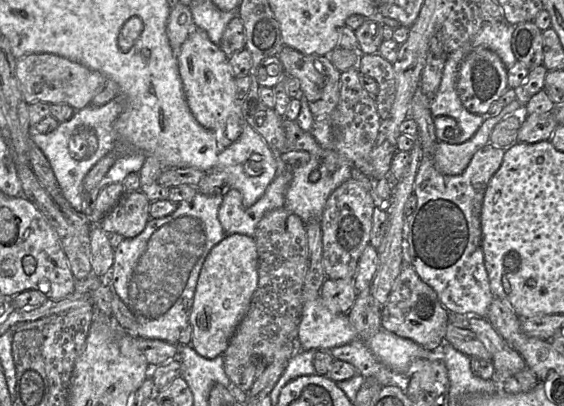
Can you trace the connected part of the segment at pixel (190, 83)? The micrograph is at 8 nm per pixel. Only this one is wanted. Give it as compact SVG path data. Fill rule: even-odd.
M194 28L177 51L177 63L187 105L195 120L202 127L214 132L219 146L229 146L240 137L243 123L246 123L242 115L243 100L240 100L237 97L235 77L230 68L229 57L218 45L214 44L209 39L204 30Z

